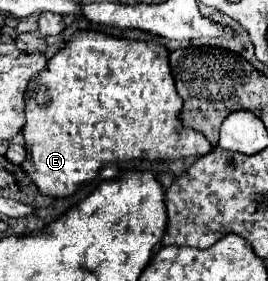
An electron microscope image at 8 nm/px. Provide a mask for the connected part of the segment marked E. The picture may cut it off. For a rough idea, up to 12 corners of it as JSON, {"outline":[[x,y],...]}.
{"outline":[[74,31],[28,83],[42,195],[206,155],[168,49]]}

